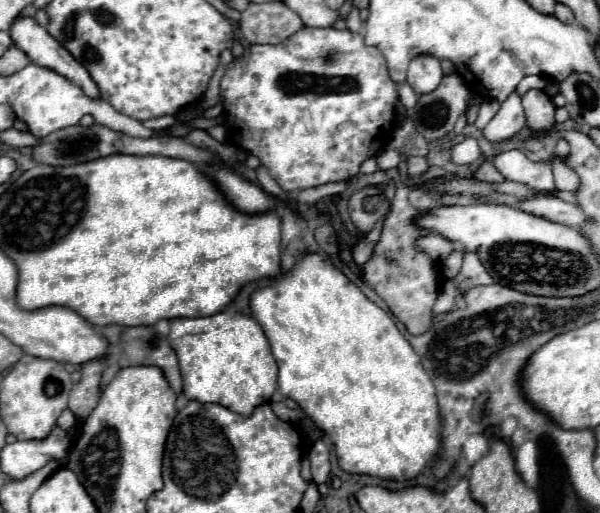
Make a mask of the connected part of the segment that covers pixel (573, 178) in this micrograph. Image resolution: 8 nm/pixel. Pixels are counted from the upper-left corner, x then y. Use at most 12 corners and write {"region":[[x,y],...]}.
{"region":[[563,160],[551,162],[555,188],[577,192],[581,182],[577,172]]}

